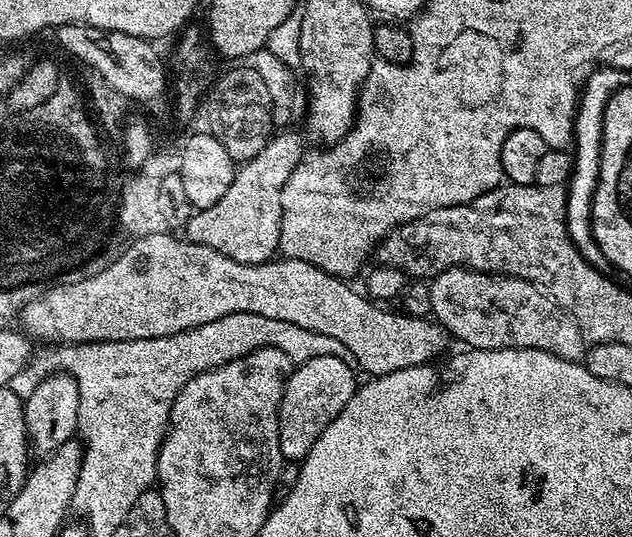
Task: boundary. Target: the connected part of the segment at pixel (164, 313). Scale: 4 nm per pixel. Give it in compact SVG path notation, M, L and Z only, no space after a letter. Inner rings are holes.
M150 230L145 234L139 235L137 238L131 239L131 244L119 254L118 260L111 262L107 268L99 270L95 276L86 276L83 280L78 280L75 284L62 284L66 282L58 282L47 290L43 296L38 296L35 300L27 299L20 309L20 324L21 331L25 332L27 336L40 342L65 342L68 344L89 344L91 342L105 342L107 340L147 340L148 338L160 338L161 336L175 336L178 332L183 332L189 328L199 328L208 322L216 322L225 316L232 314L240 314L241 312L251 312L257 316L264 318L272 318L273 320L283 320L289 324L295 324L297 328L303 328L309 332L315 332L317 336L326 337L327 341L338 344L343 344L344 347L350 351L349 359L353 361L359 369L370 372L371 377L383 376L384 374L392 374L396 370L404 370L405 368L418 368L422 364L428 364L437 361L437 356L445 350L449 344L452 344L452 337L446 331L444 325L439 324L433 318L424 316L411 316L405 311L397 310L398 312L389 312L389 307L379 306L375 301L367 298L361 291L357 292L354 288L349 288L347 281L340 276L333 276L324 270L320 270L314 264L309 264L303 260L292 260L289 258L275 258L264 264L241 264L232 258L228 258L224 254L220 254L216 250L212 250L203 244L191 244L185 238L177 240L174 236L169 236L166 232L155 232Z

